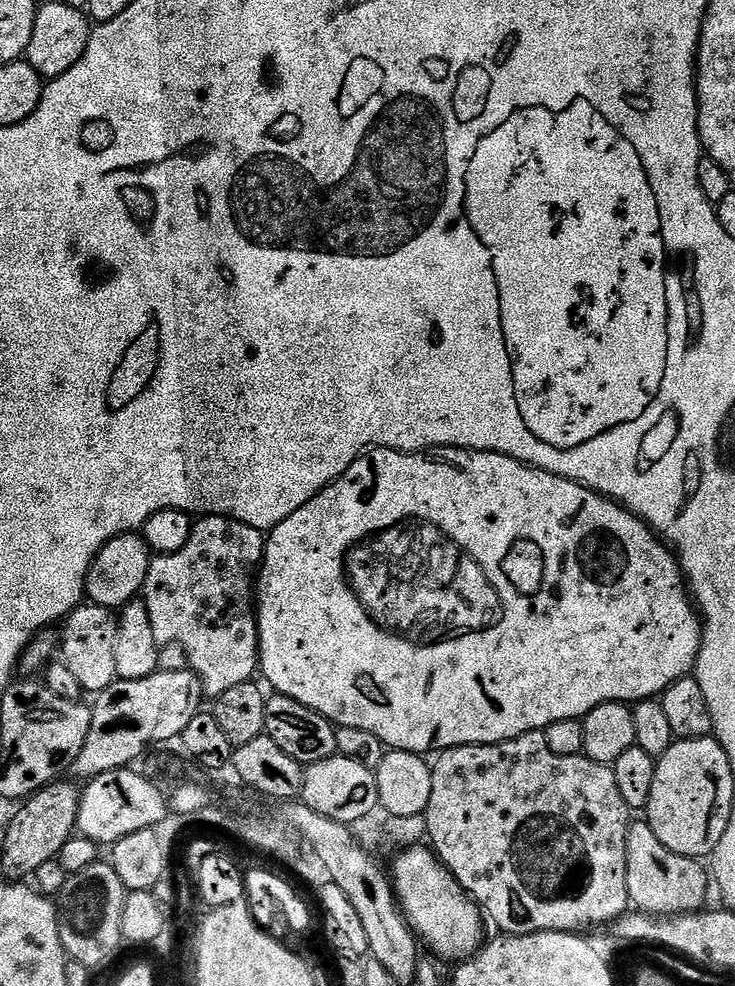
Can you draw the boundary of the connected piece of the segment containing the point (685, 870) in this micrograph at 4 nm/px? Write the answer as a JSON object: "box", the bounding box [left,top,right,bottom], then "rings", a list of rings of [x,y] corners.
{"box":[626,823,710,918],"rings":[[[629,823],[626,838],[626,886],[633,909],[653,918],[683,916],[701,911],[705,907],[704,899],[708,896],[710,876],[705,865],[703,868],[700,864],[703,863],[699,859],[666,850],[648,823]]]}

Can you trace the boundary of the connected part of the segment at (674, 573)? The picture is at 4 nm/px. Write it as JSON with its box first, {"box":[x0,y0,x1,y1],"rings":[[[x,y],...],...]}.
{"box":[254,448,704,754],"rings":[[[370,448],[354,461],[350,470],[346,470],[346,474],[339,476],[333,484],[323,488],[314,498],[310,498],[310,502],[306,502],[302,510],[294,510],[294,514],[290,514],[286,522],[267,533],[264,558],[258,568],[258,607],[254,612],[254,627],[258,633],[258,668],[264,671],[269,684],[267,687],[272,687],[273,693],[302,702],[302,706],[322,714],[327,720],[331,720],[333,725],[358,726],[358,730],[370,730],[374,738],[382,741],[385,749],[417,754],[436,754],[446,748],[457,748],[467,744],[497,744],[503,740],[513,740],[527,732],[545,730],[552,723],[563,720],[583,721],[584,717],[590,714],[590,710],[606,702],[631,706],[637,700],[659,697],[671,684],[695,673],[704,637],[702,617],[690,595],[676,553],[640,517],[629,512],[624,505],[616,503],[615,500],[601,496],[593,488],[587,488],[558,474],[550,474],[541,468],[531,468],[529,464],[523,464],[497,452],[470,452],[466,448],[437,448],[427,454],[396,452],[392,448]]]}

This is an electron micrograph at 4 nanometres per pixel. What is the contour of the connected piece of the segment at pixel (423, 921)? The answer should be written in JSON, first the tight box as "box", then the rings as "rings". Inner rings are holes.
{"box":[390,847,486,962],"rings":[[[405,847],[399,854],[392,870],[390,868],[390,881],[408,927],[416,933],[423,947],[428,947],[440,960],[463,962],[475,956],[486,940],[486,920],[481,905],[465,892],[440,857],[427,847]]]}

